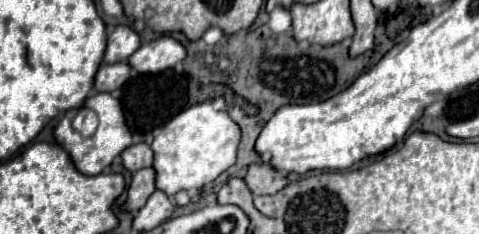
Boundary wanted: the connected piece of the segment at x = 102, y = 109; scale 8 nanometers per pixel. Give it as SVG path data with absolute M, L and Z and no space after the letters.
M96 92L96 94L92 94L92 96L86 98L86 104L84 106L90 108L90 110L94 110L96 116L98 116L98 128L96 128L96 132L92 136L88 136L88 138L82 138L72 128L72 120L78 114L78 110L68 110L64 114L64 118L58 122L58 126L54 128L54 138L72 156L76 168L80 172L92 176L92 174L100 174L106 166L112 164L112 160L122 150L126 150L132 144L132 132L130 132L130 128L126 124L126 116L124 116L124 110L122 110L122 104L120 104L118 98L114 98L114 96L106 94L106 92L104 94L102 92Z

